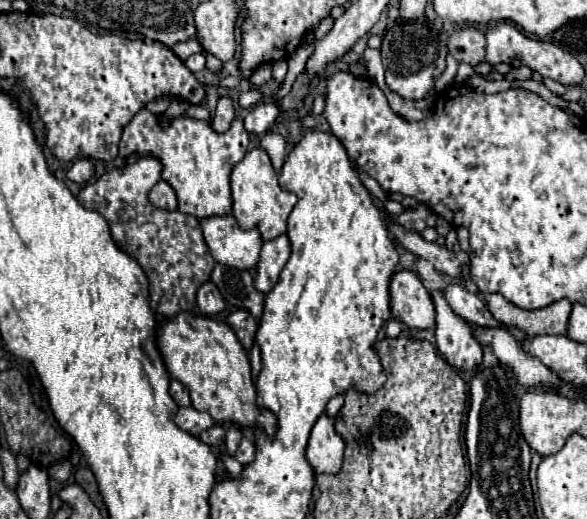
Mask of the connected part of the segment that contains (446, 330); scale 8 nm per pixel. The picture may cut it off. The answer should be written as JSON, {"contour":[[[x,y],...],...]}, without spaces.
{"contour":[[[442,290],[430,292],[436,308],[436,346],[454,368],[474,370],[482,362],[482,346],[476,342],[470,324],[450,310]]]}

